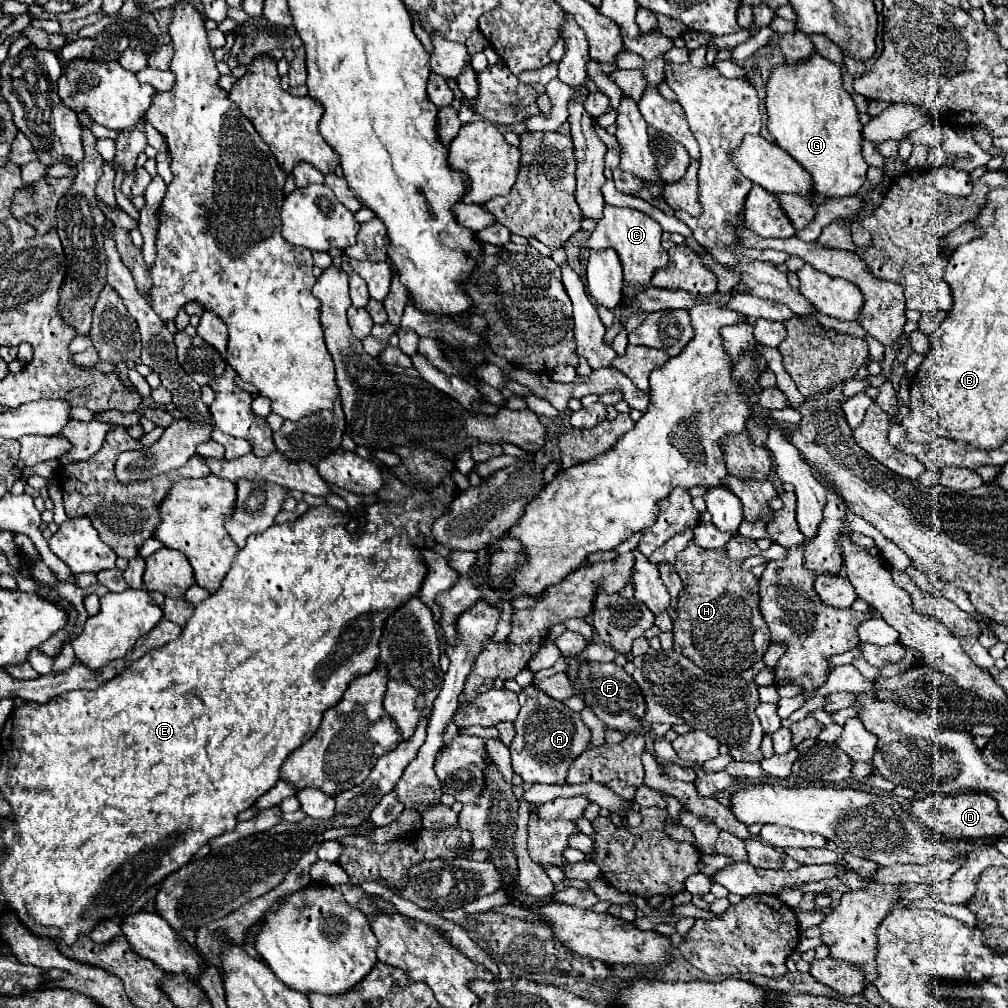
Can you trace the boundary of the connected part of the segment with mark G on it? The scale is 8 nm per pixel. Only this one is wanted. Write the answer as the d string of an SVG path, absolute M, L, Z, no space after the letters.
M813 56L801 64L777 66L767 82L769 132L813 178L817 200L857 194L867 182L867 162L861 156L859 112L841 84L841 66Z

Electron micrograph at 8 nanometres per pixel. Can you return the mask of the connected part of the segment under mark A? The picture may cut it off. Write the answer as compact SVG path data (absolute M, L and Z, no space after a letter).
M531 684L521 690L519 704L521 704L521 710L515 720L517 736L513 738L513 742L509 746L511 758L513 758L513 772L517 772L525 782L531 782L531 784L567 784L565 774L567 774L569 766L573 764L573 758L577 758L577 754L581 754L589 748L591 730L583 724L579 712L569 710L563 702L547 698L547 694L541 694L541 690L537 690Z

